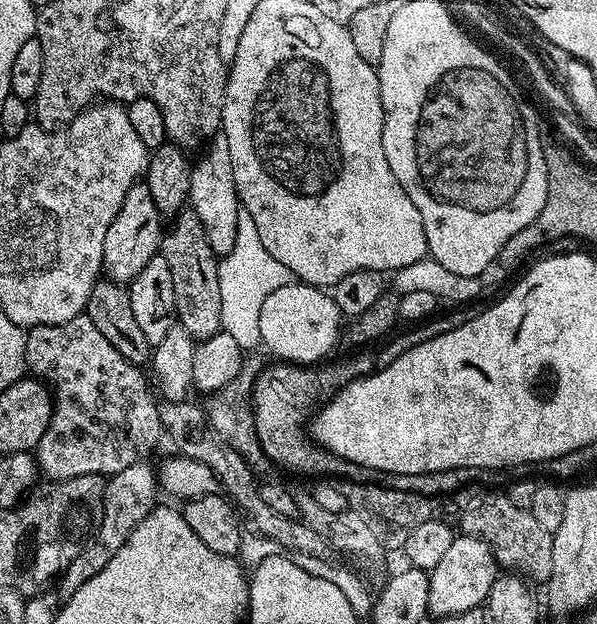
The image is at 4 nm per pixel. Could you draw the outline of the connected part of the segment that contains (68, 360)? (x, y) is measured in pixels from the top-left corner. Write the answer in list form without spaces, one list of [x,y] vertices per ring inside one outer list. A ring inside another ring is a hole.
[[[87,313],[58,325],[31,328],[24,337],[24,363],[35,378],[47,384],[54,400],[52,420],[34,452],[39,474],[45,480],[117,475],[122,469],[147,460],[156,442],[160,437],[162,439],[158,403],[156,399],[152,400],[149,380],[146,375],[144,380],[140,372],[143,370],[137,364],[126,361],[126,357],[122,357],[122,353],[118,353],[118,349],[114,349],[98,329],[94,329]]]

